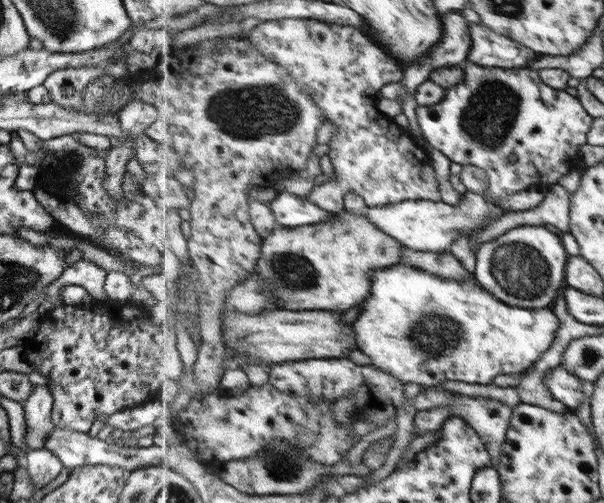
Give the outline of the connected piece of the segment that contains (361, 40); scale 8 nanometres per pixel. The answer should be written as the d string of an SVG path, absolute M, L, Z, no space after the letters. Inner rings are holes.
M290 19L260 22L248 39L255 48L274 63L285 67L292 79L299 83L314 100L328 122L337 127L334 137L329 140L331 148L327 155L333 165L333 177L327 182L315 184L308 196L316 205L338 214L345 210L347 193L361 195L368 208L402 203L408 200L443 201L441 187L434 166L433 155L423 149L414 137L395 124L389 115L378 110L380 91L387 83L402 82L406 67L398 65L385 49L374 45L361 29L350 25L336 25L317 19Z

